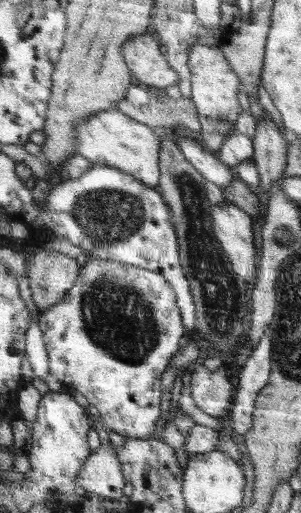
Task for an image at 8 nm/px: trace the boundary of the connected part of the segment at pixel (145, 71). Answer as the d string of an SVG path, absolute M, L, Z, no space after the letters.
M137 34L124 45L125 62L136 83L157 89L179 84L179 75L159 52L159 44L149 34Z

